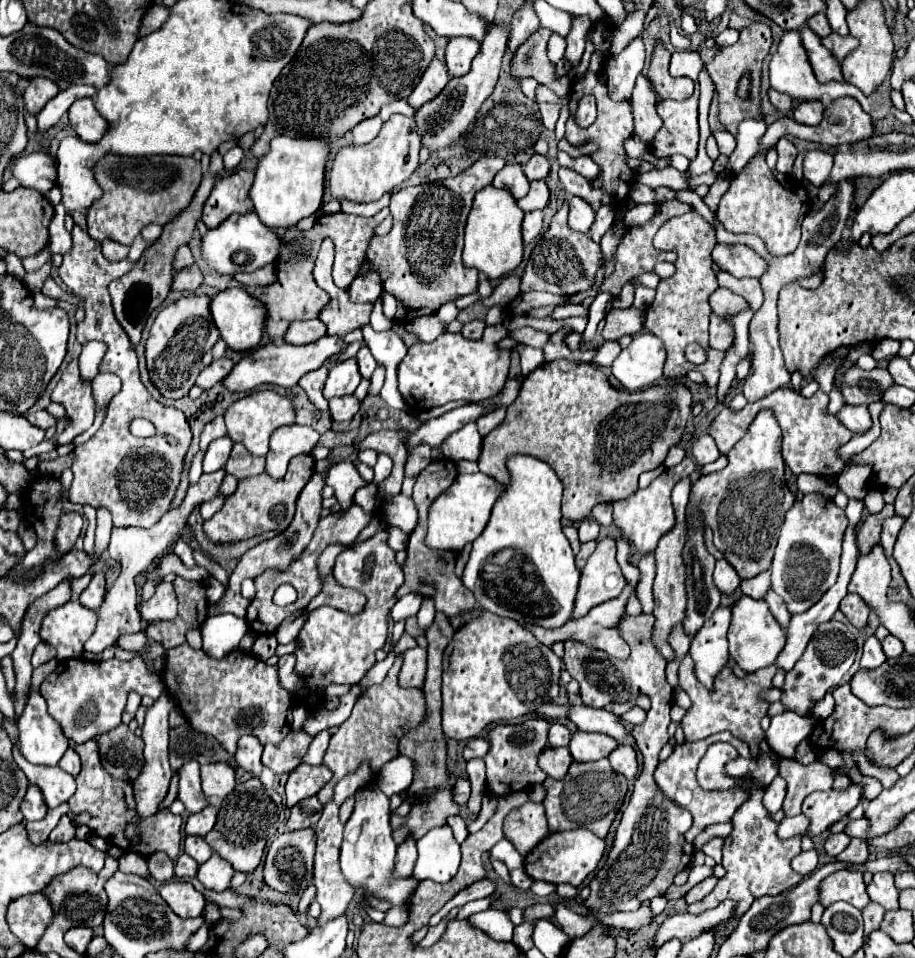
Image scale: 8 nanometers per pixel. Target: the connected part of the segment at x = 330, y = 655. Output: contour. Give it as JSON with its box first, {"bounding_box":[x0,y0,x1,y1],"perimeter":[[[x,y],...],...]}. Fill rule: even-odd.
{"bounding_box":[295,531,403,713],"perimeter":[[[385,531],[373,535],[371,539],[367,539],[363,543],[355,543],[353,547],[347,547],[347,551],[343,551],[335,561],[333,577],[337,579],[337,583],[341,587],[349,587],[349,589],[363,593],[367,597],[367,603],[365,603],[363,611],[355,613],[355,615],[337,611],[335,607],[319,607],[309,613],[309,619],[297,637],[297,649],[295,649],[295,657],[297,657],[295,675],[303,679],[303,687],[305,687],[305,695],[297,695],[297,699],[301,705],[305,705],[309,709],[309,713],[317,711],[317,705],[325,703],[325,689],[331,683],[359,683],[361,677],[375,665],[375,651],[381,649],[387,639],[387,615],[397,601],[395,591],[403,583],[403,571],[401,571],[399,563],[395,561],[395,551],[387,545]]]}

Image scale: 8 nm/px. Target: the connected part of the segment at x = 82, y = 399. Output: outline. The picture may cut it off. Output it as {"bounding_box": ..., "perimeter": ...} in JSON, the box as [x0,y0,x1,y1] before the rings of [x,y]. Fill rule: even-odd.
{"bounding_box":[51,361,93,445],"perimeter":[[[71,361],[65,373],[61,375],[61,381],[57,383],[55,391],[51,393],[51,401],[63,403],[67,409],[67,415],[71,417],[71,425],[59,435],[59,445],[71,443],[79,433],[87,431],[93,425],[93,397],[91,397],[91,385],[83,383],[79,379],[77,361]]]}

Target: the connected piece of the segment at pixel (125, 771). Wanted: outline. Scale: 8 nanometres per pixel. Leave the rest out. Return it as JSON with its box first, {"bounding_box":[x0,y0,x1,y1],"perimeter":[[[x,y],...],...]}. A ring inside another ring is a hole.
{"bounding_box":[99,725,145,781],"perimeter":[[[119,725],[105,735],[99,735],[99,753],[105,771],[113,779],[135,781],[145,765],[143,759],[143,739],[127,729],[127,725]]]}

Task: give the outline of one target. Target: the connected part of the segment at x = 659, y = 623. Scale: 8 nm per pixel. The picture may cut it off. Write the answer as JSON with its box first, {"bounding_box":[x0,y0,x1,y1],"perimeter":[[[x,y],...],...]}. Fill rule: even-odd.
{"bounding_box":[653,479,691,661],"perimeter":[[[681,479],[677,483],[677,487],[673,489],[673,507],[675,507],[675,515],[677,515],[677,523],[673,527],[673,531],[669,531],[669,535],[663,535],[657,549],[655,549],[655,565],[657,565],[657,577],[653,583],[653,597],[655,597],[655,631],[653,631],[653,645],[657,647],[657,651],[661,651],[661,655],[669,661],[673,657],[673,649],[669,645],[669,635],[673,631],[675,625],[683,625],[685,621],[685,609],[687,609],[687,595],[685,595],[685,565],[683,565],[683,543],[685,543],[685,507],[689,501],[689,489],[691,489],[691,481],[689,479]]]}

